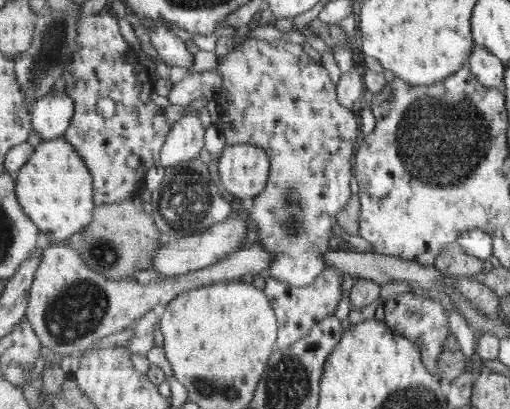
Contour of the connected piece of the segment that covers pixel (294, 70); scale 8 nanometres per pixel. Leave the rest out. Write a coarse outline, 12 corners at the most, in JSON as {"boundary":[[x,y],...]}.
{"boundary":[[307,46],[218,57],[226,146],[270,156],[250,206],[308,288],[352,198],[358,113]]}

